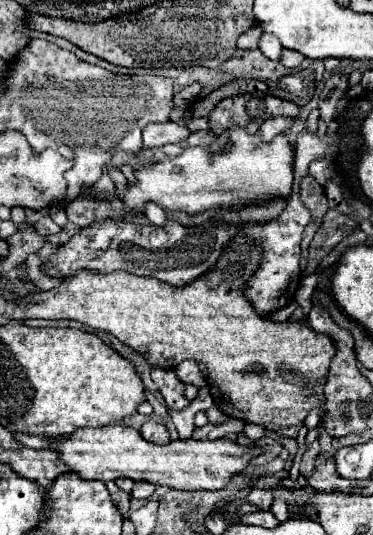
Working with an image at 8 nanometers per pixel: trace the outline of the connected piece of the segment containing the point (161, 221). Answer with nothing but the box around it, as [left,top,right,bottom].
[145,202,168,227]

